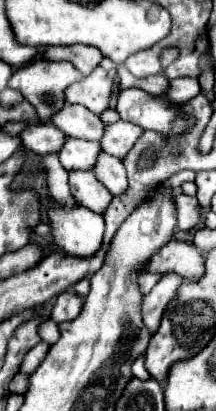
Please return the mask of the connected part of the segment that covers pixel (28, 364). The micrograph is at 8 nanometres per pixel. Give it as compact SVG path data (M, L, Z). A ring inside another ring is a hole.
M38 343L36 347L32 347L30 351L28 351L28 355L24 357L24 361L20 363L20 373L24 373L24 375L30 375L32 373L32 369L36 369L36 365L40 363L40 357L44 357L44 353L48 351L48 343Z

